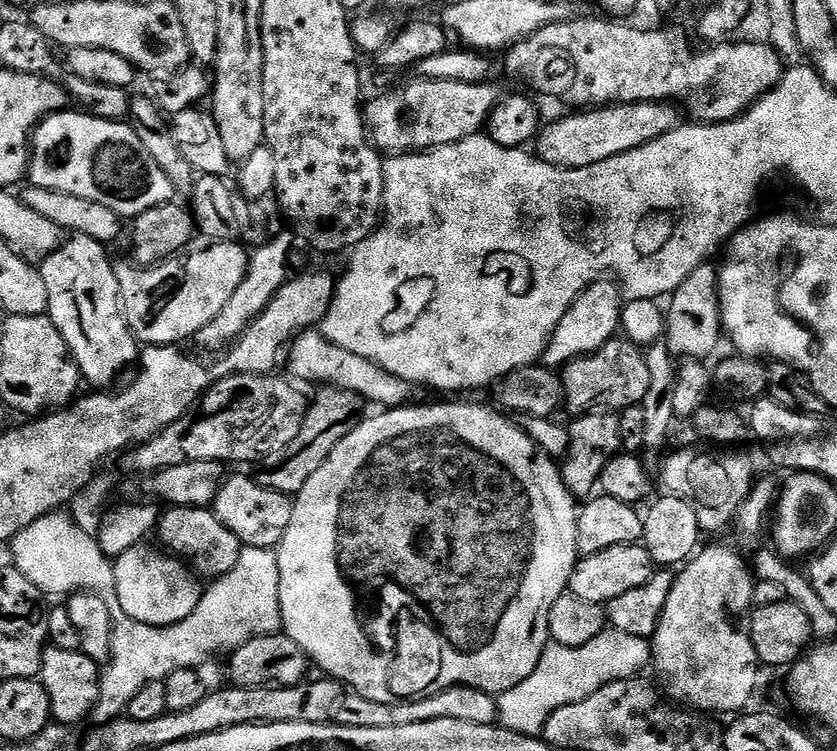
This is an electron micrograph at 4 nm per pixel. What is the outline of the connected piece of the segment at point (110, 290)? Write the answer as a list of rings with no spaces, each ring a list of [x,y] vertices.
[[[69,235],[49,254],[43,264],[39,265],[42,278],[46,282],[46,294],[48,295],[47,316],[58,326],[58,334],[66,342],[68,351],[72,354],[72,360],[80,367],[80,375],[88,380],[96,390],[104,390],[116,380],[116,375],[123,368],[128,368],[137,363],[138,341],[128,329],[124,321],[124,314],[120,306],[120,287],[116,277],[116,264],[108,261],[108,252],[103,243],[89,236]]]

